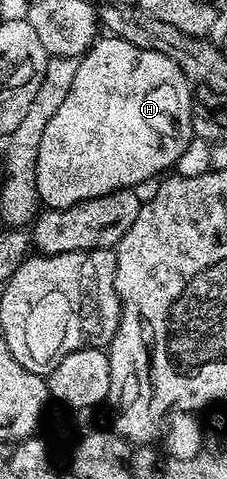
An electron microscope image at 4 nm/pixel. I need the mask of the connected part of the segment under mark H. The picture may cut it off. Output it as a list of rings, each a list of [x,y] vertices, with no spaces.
[[[107,34],[96,39],[95,43],[87,49],[86,53],[78,57],[79,65],[77,74],[73,77],[73,87],[69,90],[69,95],[65,97],[65,102],[57,109],[57,114],[49,118],[49,126],[45,126],[45,134],[41,134],[41,146],[37,150],[37,190],[39,199],[47,208],[68,208],[74,204],[80,204],[93,198],[101,198],[110,192],[116,192],[122,188],[135,187],[135,184],[143,182],[145,179],[162,177],[168,170],[174,169],[181,154],[193,137],[193,111],[191,112],[191,88],[186,74],[165,54],[157,54],[157,50],[141,50],[141,46],[133,46],[121,38]]]

